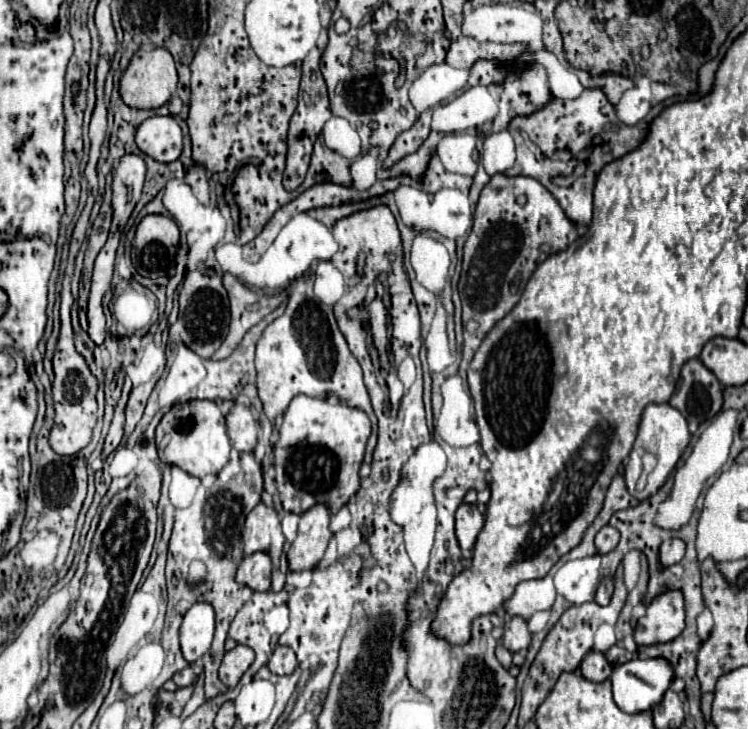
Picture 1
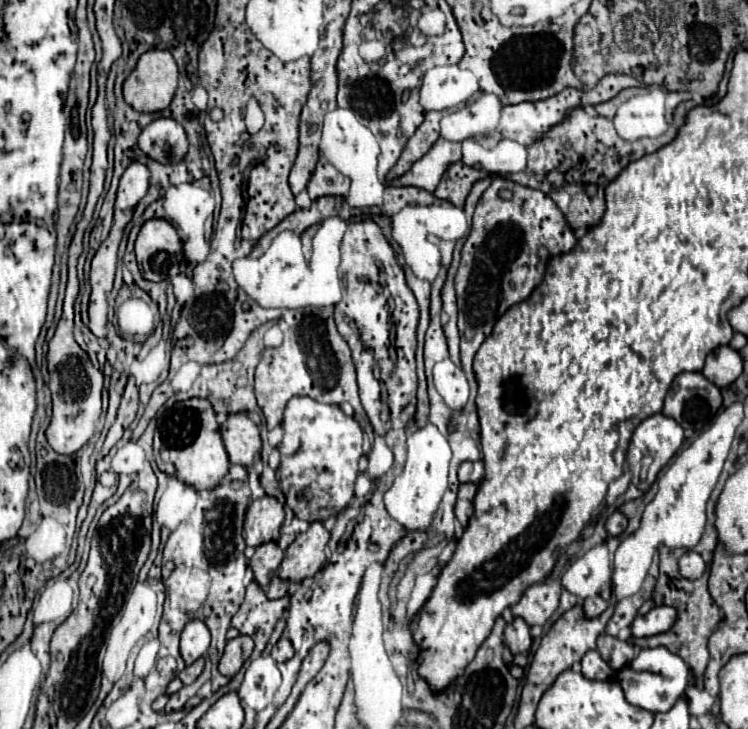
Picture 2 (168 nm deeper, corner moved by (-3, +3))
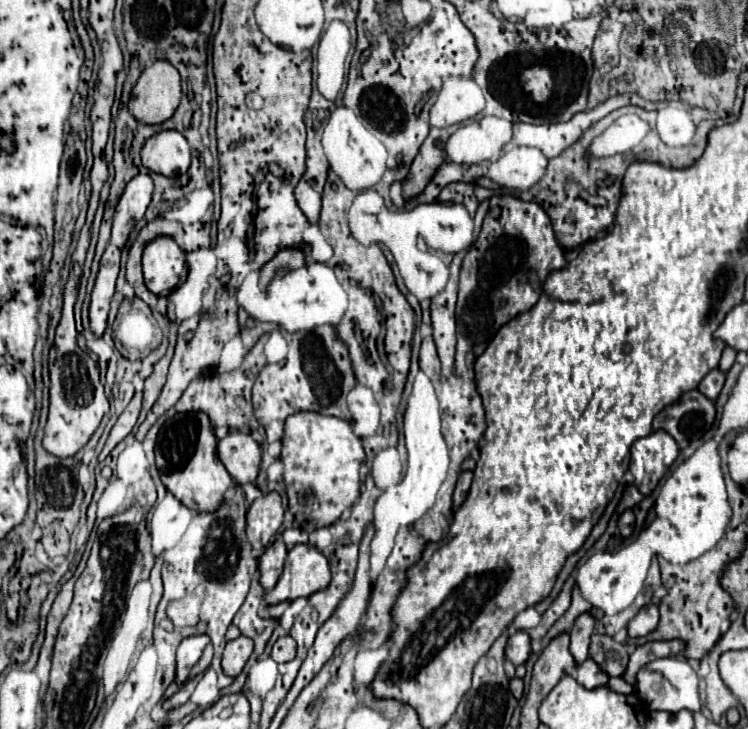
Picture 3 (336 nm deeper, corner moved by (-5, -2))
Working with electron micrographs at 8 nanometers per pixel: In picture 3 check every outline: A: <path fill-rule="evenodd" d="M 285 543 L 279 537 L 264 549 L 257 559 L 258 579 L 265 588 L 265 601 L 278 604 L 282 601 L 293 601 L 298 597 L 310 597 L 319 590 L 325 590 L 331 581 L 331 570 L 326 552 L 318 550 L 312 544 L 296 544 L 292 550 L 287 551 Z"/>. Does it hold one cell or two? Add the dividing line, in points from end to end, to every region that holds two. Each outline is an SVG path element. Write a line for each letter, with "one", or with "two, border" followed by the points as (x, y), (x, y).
A: two, border (287, 551), (277, 581), (266, 591)

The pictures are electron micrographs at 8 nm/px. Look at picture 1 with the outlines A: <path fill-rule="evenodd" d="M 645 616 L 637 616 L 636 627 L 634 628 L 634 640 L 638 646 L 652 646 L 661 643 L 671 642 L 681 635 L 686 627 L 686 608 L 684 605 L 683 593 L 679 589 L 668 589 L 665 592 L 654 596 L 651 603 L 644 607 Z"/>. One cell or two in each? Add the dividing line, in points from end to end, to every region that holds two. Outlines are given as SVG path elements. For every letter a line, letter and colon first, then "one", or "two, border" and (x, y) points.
A: one

